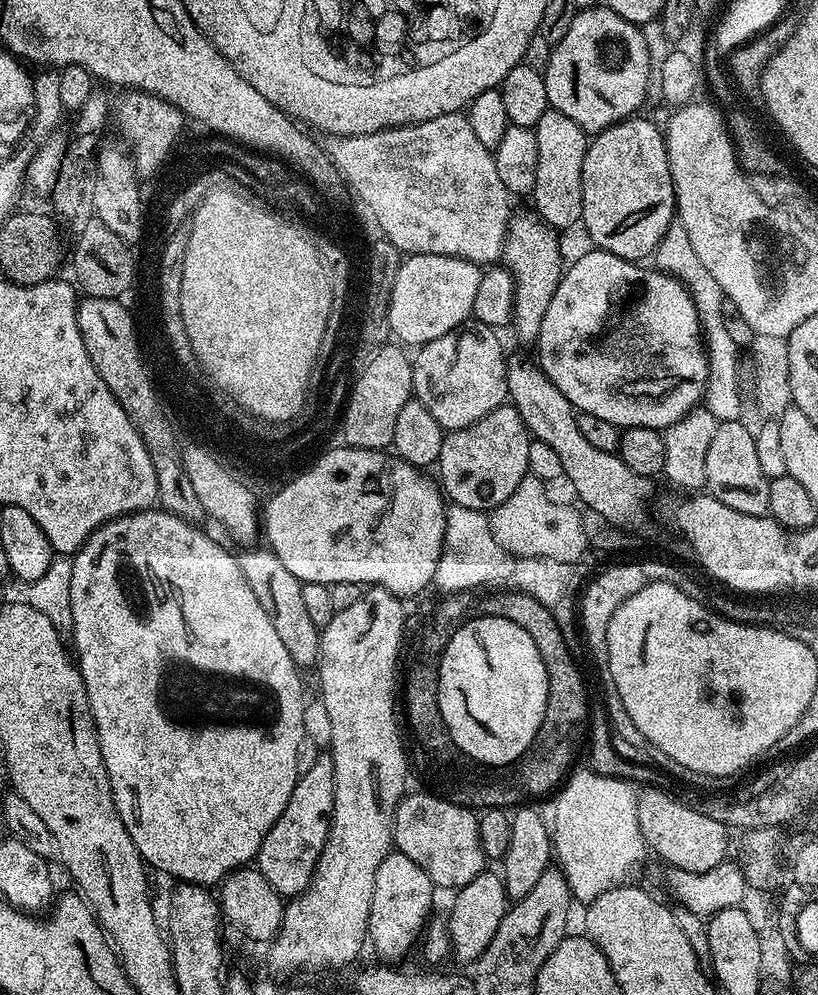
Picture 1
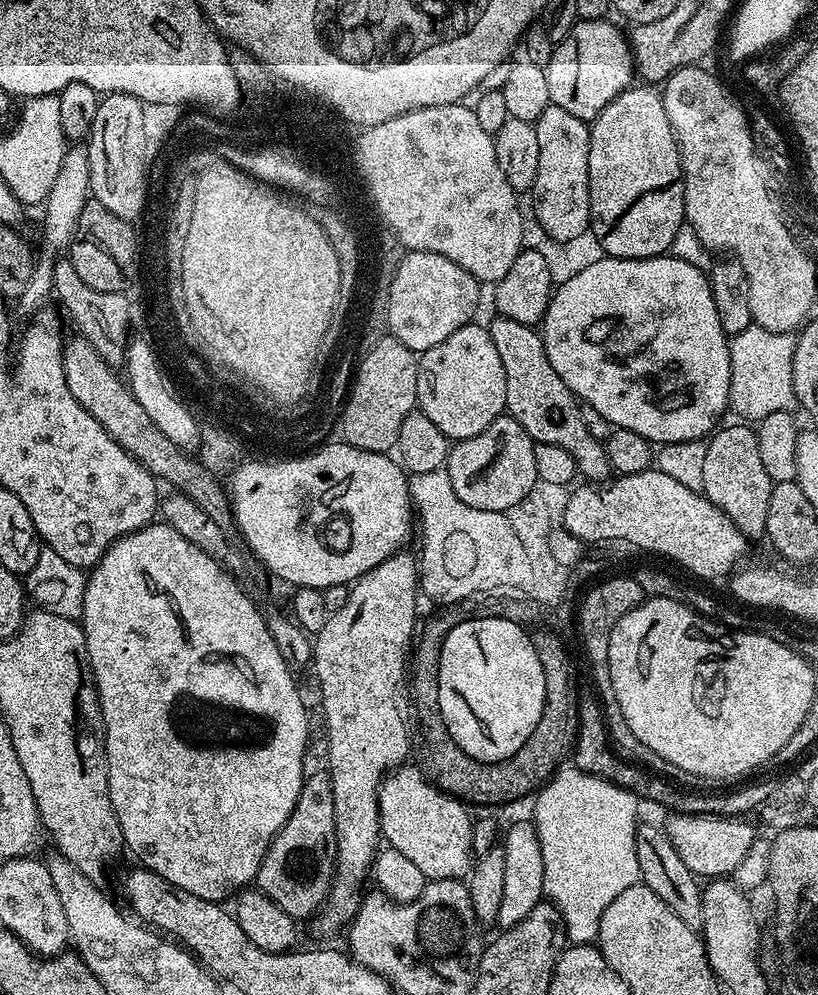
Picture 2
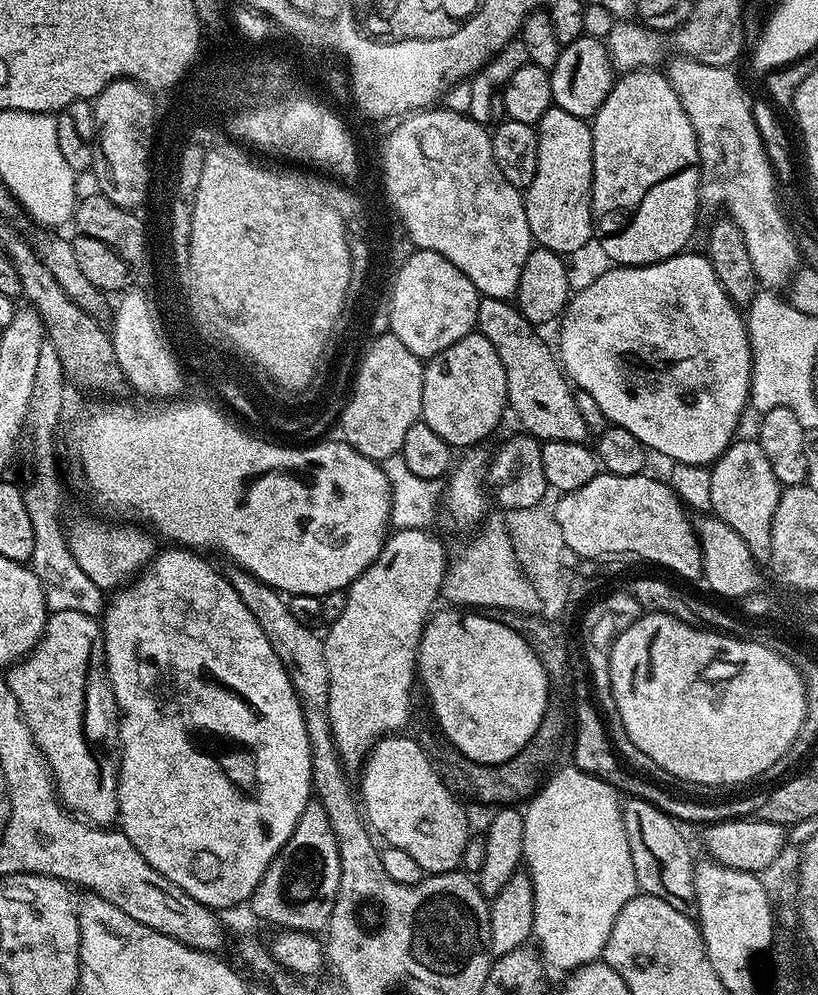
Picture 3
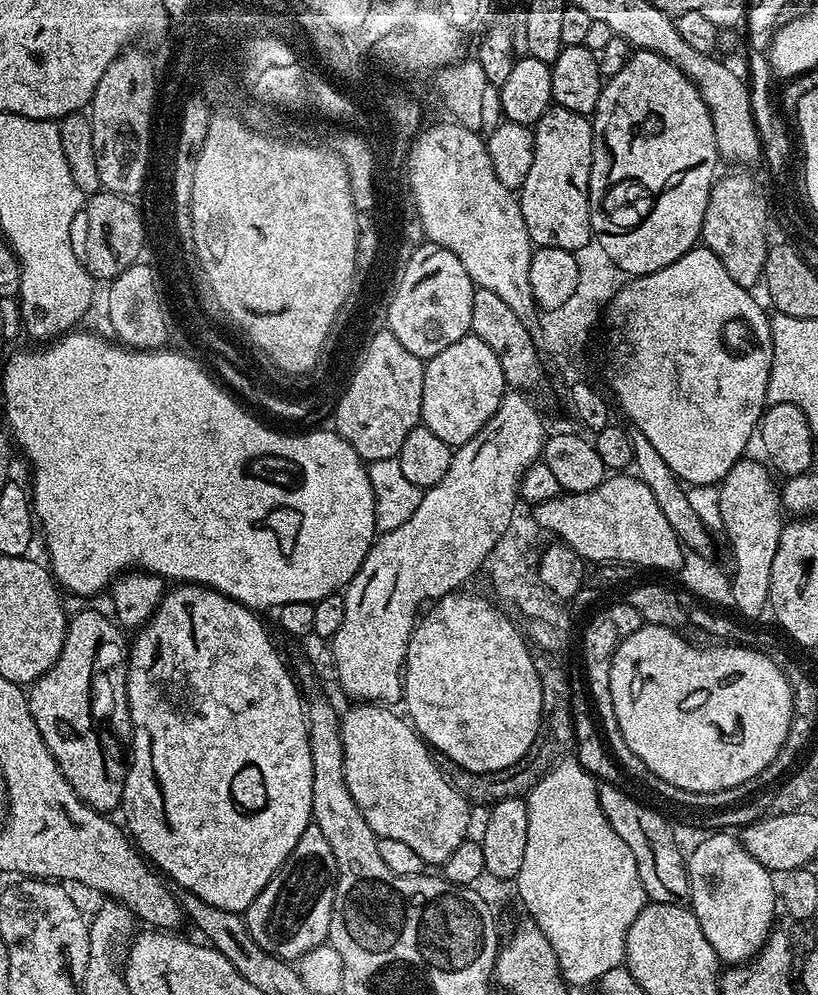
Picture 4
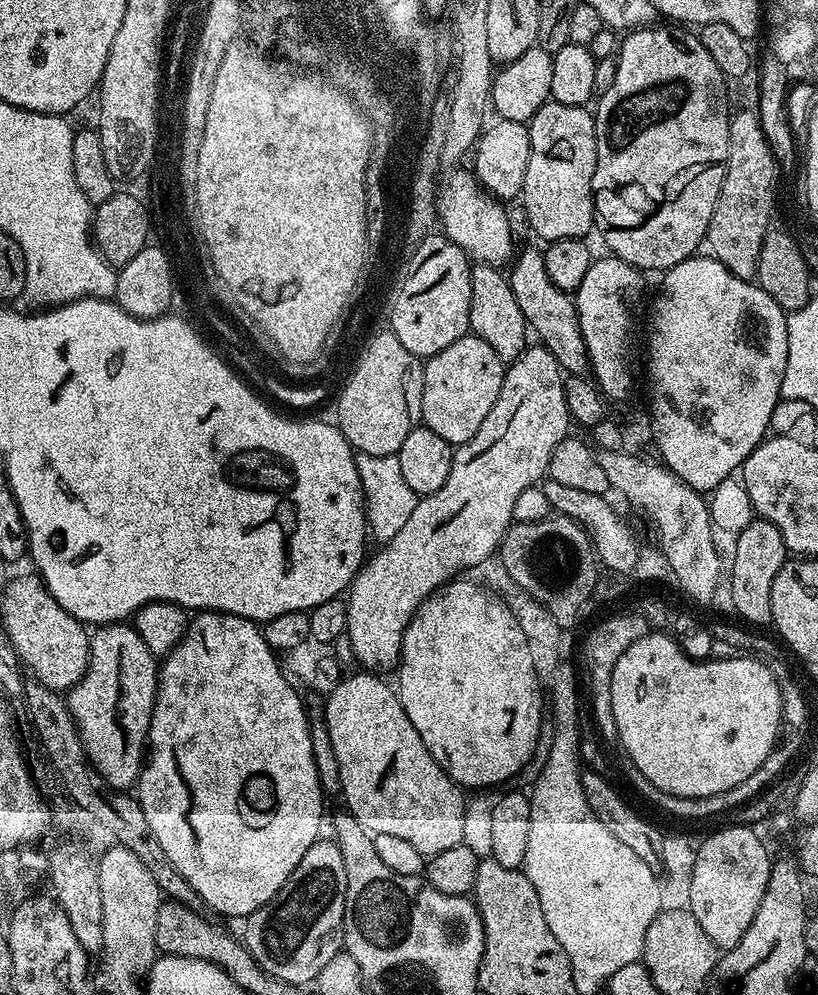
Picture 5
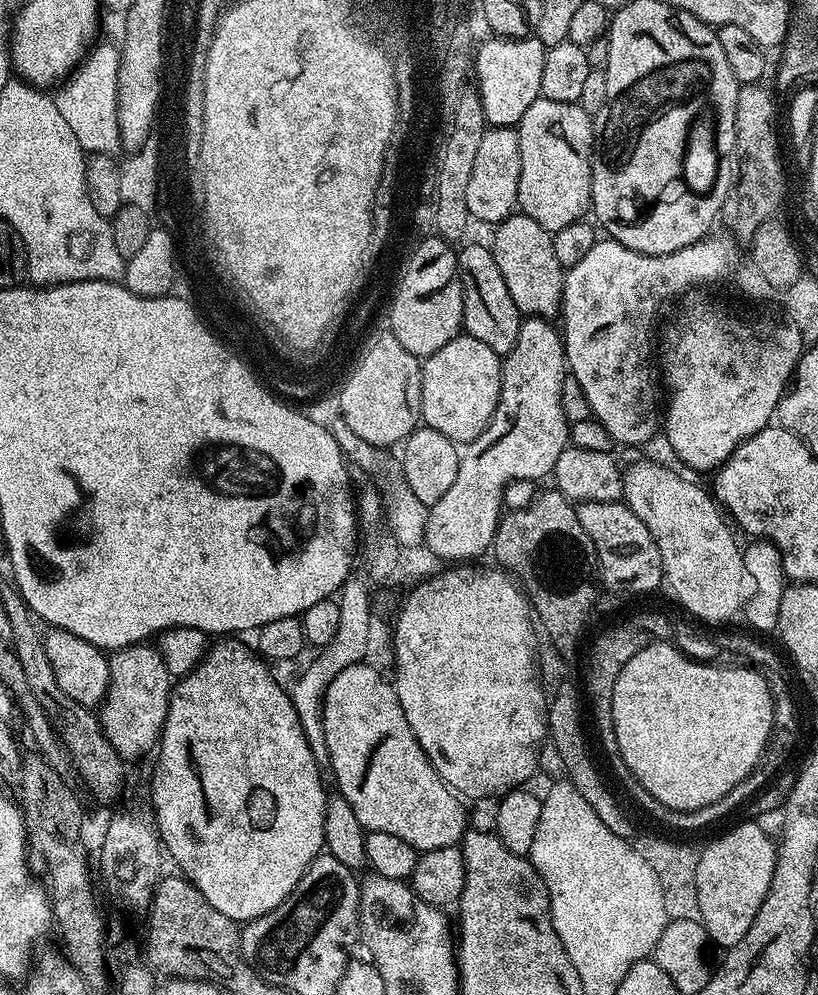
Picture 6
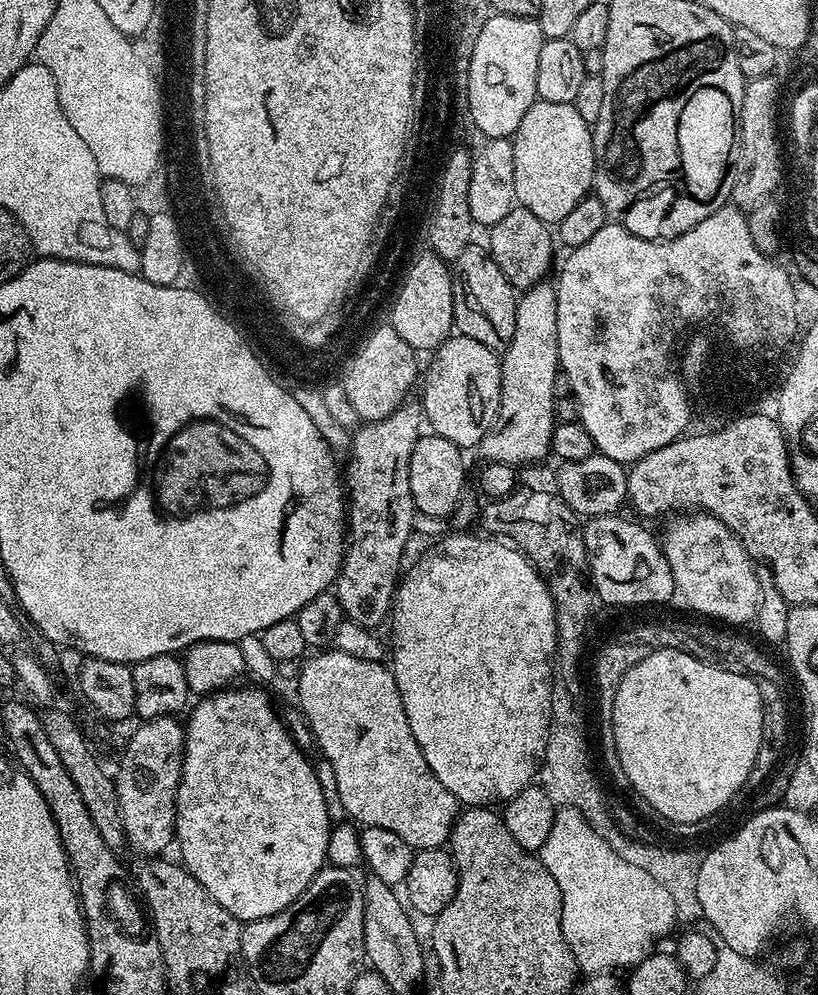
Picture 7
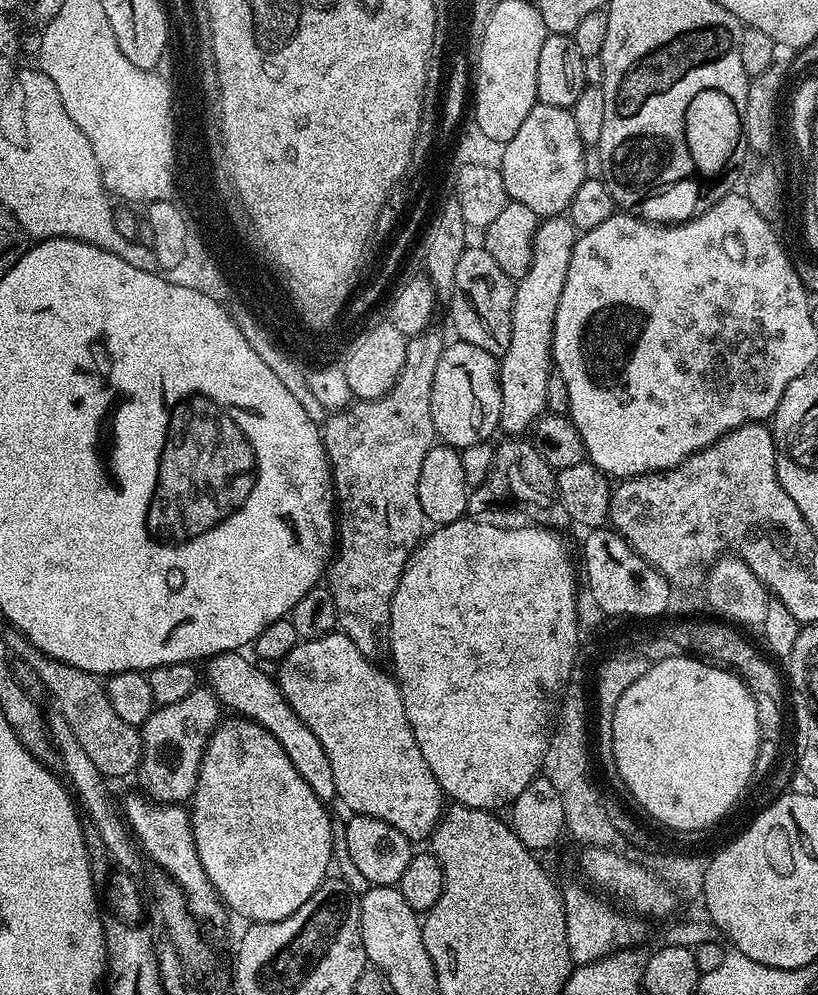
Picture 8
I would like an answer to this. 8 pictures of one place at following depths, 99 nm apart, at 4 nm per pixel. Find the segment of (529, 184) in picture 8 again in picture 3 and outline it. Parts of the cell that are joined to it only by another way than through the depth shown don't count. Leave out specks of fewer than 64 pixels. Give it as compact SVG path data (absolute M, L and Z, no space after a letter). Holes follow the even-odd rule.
M553 106L542 114L535 130L538 138L538 170L534 170L534 182L530 182L530 186L522 192L526 222L530 222L530 234L539 247L569 254L586 245L594 236L592 126L585 117L566 114L566 110Z

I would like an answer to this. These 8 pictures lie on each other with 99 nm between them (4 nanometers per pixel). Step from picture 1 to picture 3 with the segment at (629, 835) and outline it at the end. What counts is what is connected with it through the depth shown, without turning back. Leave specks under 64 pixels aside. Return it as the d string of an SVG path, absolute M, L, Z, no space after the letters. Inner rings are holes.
M573 766L562 769L557 776L550 776L547 777L543 787L527 801L526 807L528 809L525 807L522 812L524 818L524 855L522 864L533 884L532 936L540 949L545 965L549 969L561 968L561 973L567 974L573 968L580 967L581 964L591 964L603 957L604 947L610 938L610 930L614 926L614 918L618 918L618 910L622 910L622 906L626 906L626 902L632 896L637 895L638 885L634 874L634 862L630 858L630 842L626 838L626 826L622 822L622 814L620 813L622 800L617 789Z

